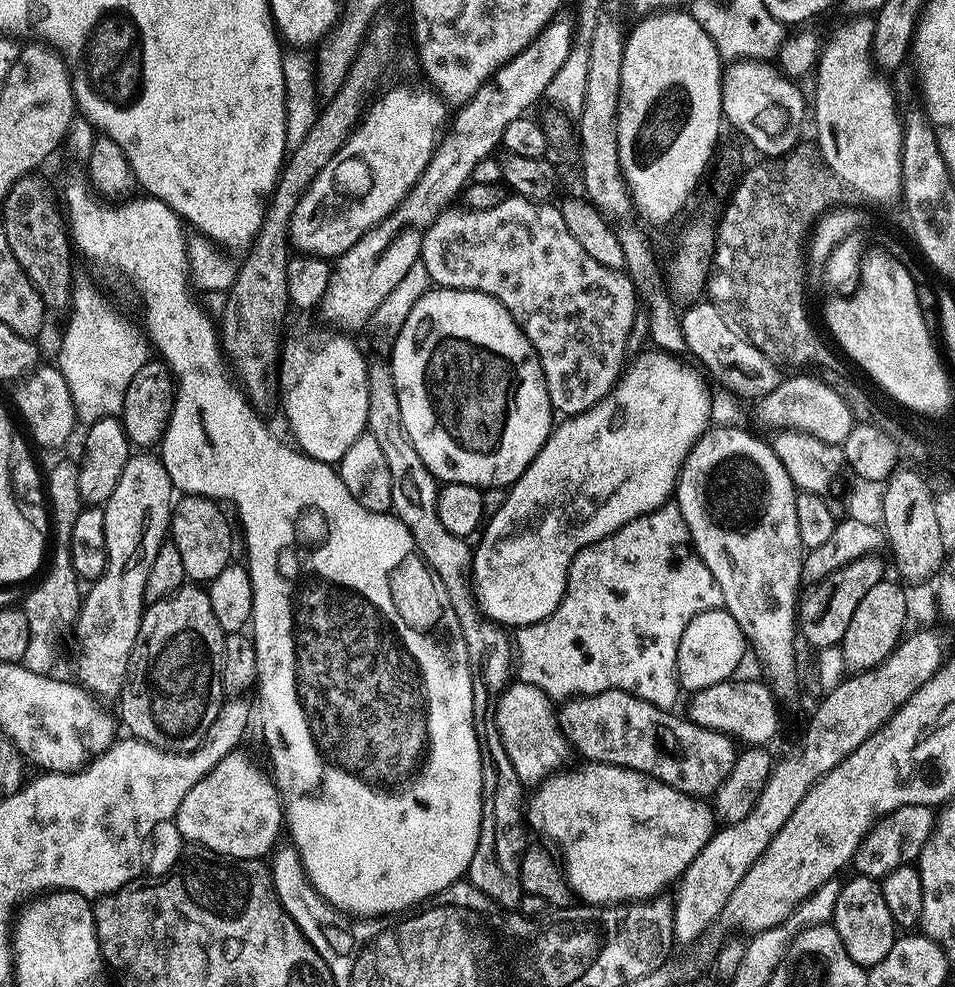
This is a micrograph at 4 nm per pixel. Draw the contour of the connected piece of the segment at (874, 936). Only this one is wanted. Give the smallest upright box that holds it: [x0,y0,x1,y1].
[830,874,898,970]

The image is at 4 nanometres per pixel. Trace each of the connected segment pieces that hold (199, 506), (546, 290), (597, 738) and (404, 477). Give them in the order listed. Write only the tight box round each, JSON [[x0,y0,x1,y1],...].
[[170,494,232,582],[420,195,638,417],[558,688,738,798],[367,360,473,579]]

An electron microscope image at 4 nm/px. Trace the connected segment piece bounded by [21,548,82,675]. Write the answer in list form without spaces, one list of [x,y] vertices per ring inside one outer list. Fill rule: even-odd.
[[[65,549],[50,556],[50,565],[43,576],[31,587],[28,596],[23,597],[22,607],[26,614],[27,626],[30,628],[30,642],[26,646],[26,654],[21,663],[32,673],[47,675],[52,669],[52,640],[54,628],[58,622],[75,621],[82,603],[80,579],[72,566],[72,556]],[[27,596],[27,597],[26,597]]]

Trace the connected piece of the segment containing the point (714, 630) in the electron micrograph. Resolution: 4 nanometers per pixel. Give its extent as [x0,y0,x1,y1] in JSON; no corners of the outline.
[678,610,746,692]

